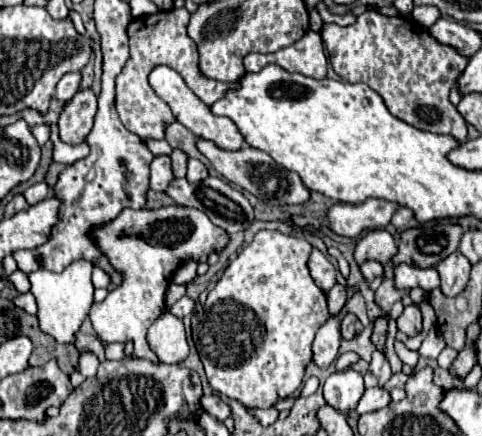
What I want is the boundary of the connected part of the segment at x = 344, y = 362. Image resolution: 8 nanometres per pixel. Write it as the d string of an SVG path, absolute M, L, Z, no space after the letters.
M348 352L341 354L336 360L336 369L337 371L343 371L349 368L351 365L356 363L359 360L359 356L354 352Z

